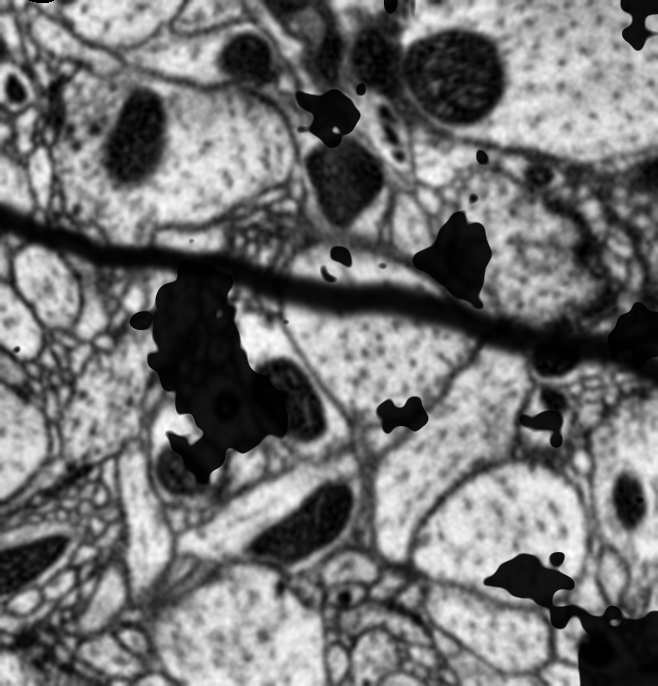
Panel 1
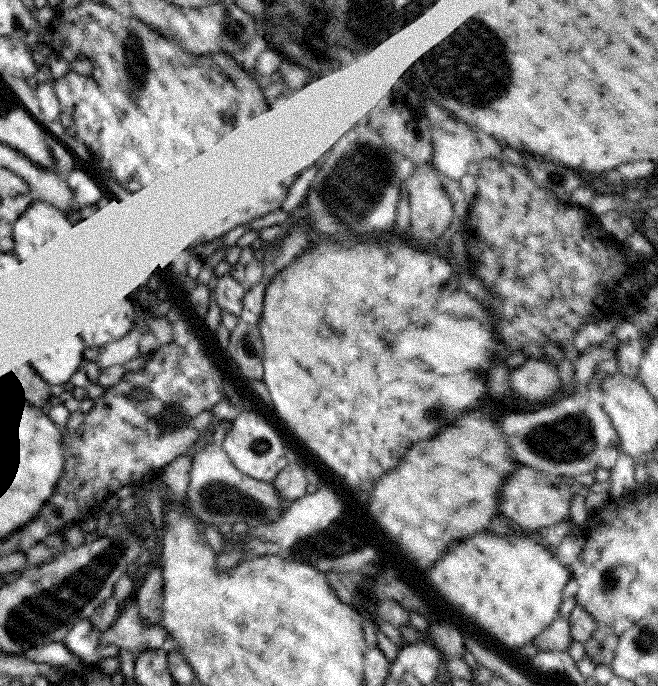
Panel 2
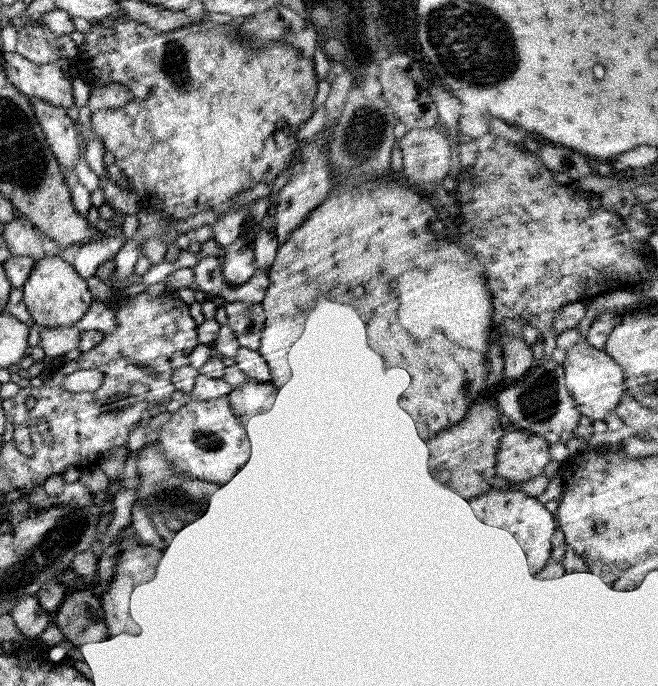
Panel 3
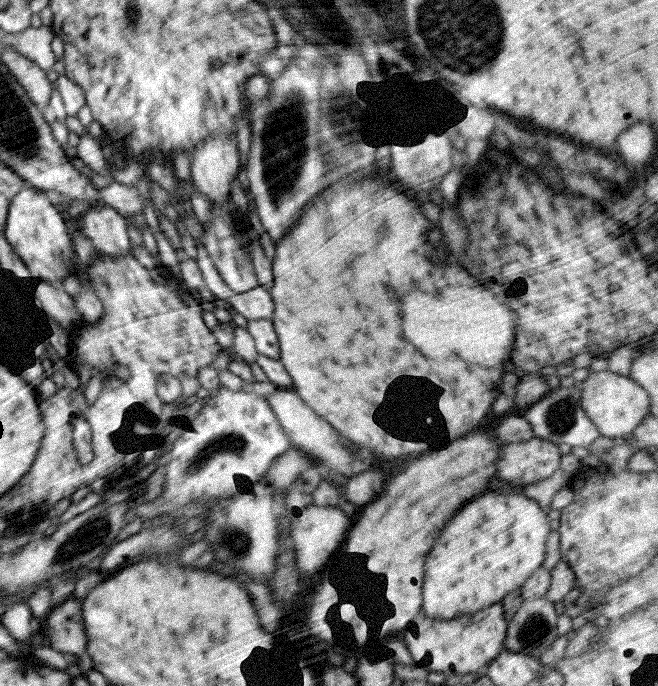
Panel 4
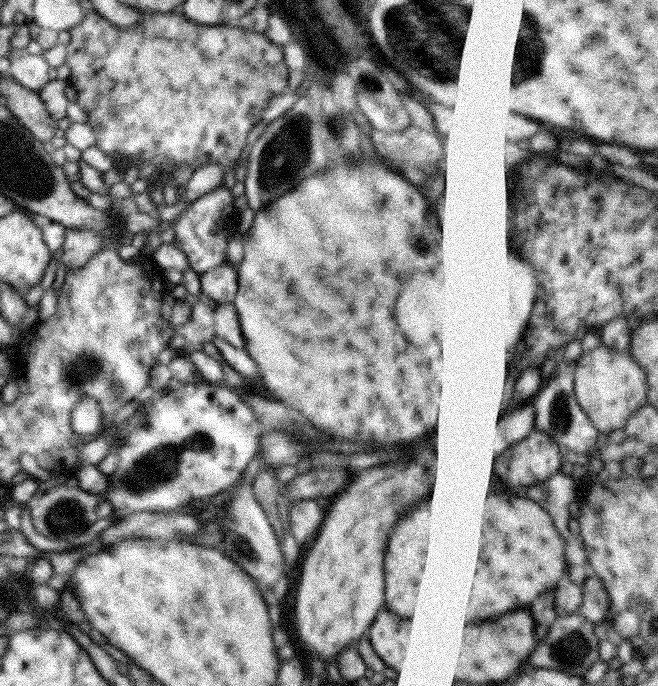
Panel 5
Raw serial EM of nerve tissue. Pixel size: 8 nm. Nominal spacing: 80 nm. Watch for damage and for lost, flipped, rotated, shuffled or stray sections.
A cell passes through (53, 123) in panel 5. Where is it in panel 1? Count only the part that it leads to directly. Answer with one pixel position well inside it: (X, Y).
(11, 191)

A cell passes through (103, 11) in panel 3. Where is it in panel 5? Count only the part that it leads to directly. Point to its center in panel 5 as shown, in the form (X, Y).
(55, 10)

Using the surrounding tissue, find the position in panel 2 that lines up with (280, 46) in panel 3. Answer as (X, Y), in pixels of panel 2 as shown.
(229, 45)

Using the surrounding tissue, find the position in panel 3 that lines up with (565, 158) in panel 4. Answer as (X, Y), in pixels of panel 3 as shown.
(569, 164)

